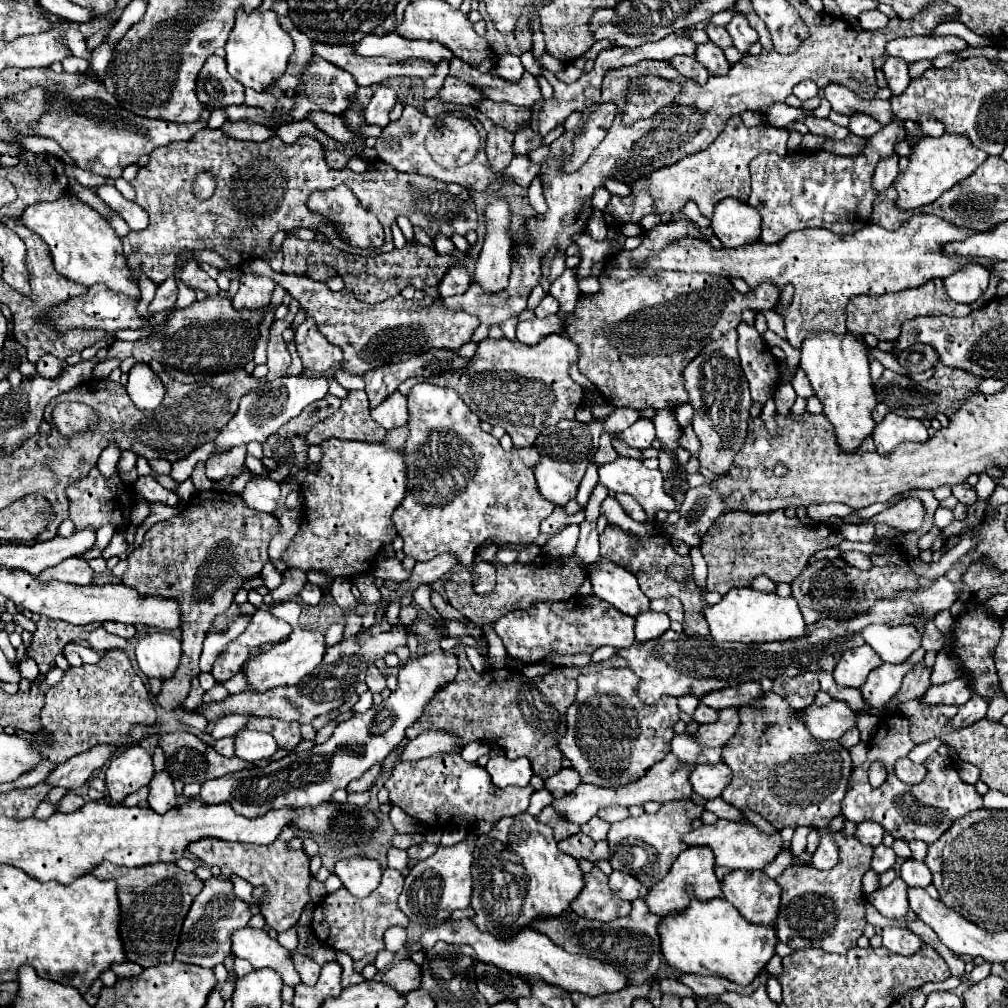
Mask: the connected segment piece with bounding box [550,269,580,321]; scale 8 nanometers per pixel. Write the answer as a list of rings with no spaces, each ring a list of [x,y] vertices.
[[[566,269],[564,275],[560,275],[554,283],[552,283],[552,289],[550,289],[550,295],[560,303],[560,311],[558,311],[558,317],[564,321],[568,315],[572,315],[574,307],[576,307],[576,301],[578,301],[578,287],[576,287],[576,277],[574,277],[574,271],[572,269]]]

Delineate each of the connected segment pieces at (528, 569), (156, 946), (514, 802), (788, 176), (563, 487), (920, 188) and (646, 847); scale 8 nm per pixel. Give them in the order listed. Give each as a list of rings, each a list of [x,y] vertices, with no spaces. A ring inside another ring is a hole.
[[[488,545],[482,549],[482,561],[496,565],[496,587],[492,593],[488,595],[478,595],[472,589],[470,583],[470,571],[454,571],[446,583],[446,595],[448,595],[448,603],[458,609],[464,617],[468,617],[472,623],[480,625],[484,631],[484,637],[490,643],[490,653],[488,653],[488,663],[492,667],[507,666],[507,652],[502,640],[492,631],[492,623],[496,623],[496,619],[500,619],[502,615],[506,615],[508,611],[516,611],[516,609],[528,609],[534,601],[562,601],[562,599],[570,599],[572,595],[578,593],[582,580],[586,579],[582,574],[580,565],[576,563],[576,559],[572,557],[558,557],[558,559],[548,559],[548,557],[540,557],[536,561],[530,561],[526,565],[522,563],[512,563],[512,565],[504,565],[496,559],[496,545]],[[538,563],[544,563],[544,566],[538,566]]]
[[[104,861],[96,867],[96,871],[92,871],[92,875],[98,879],[114,879],[118,883],[118,897],[122,907],[120,935],[126,959],[142,967],[170,963],[174,959],[182,923],[194,897],[202,891],[204,881],[200,881],[194,873],[184,873],[174,863],[156,863],[128,869]]]
[[[460,753],[456,755],[434,755],[414,763],[398,763],[390,777],[384,781],[384,787],[390,791],[390,803],[398,805],[404,813],[416,821],[438,827],[454,829],[466,827],[474,829],[480,821],[500,821],[502,817],[514,817],[524,813],[534,793],[532,785],[526,787],[492,787],[488,771],[476,763],[466,763]]]
[[[894,119],[890,125],[886,125],[882,131],[878,131],[874,137],[868,139],[868,147],[860,151],[860,155],[854,157],[838,157],[828,151],[802,151],[798,147],[796,151],[790,151],[788,155],[780,157],[776,153],[760,153],[750,161],[750,175],[752,175],[752,193],[748,203],[756,207],[762,215],[762,237],[764,243],[778,243],[788,233],[806,229],[806,227],[826,227],[832,233],[856,233],[860,227],[866,227],[870,223],[872,215],[872,203],[876,199],[876,191],[872,191],[872,175],[880,159],[894,153],[894,147],[898,141],[906,137],[904,123]]]
[[[616,409],[612,411],[604,421],[596,421],[592,419],[590,423],[580,423],[580,421],[568,421],[562,419],[560,423],[556,423],[554,427],[544,429],[538,439],[536,439],[536,449],[542,455],[542,463],[536,465],[536,479],[538,479],[538,491],[552,501],[554,505],[564,507],[570,499],[576,497],[578,485],[586,473],[586,467],[590,463],[590,459],[594,457],[596,449],[598,449],[598,439],[602,433],[616,433],[616,431],[624,431],[628,429],[636,419],[638,419],[640,411],[636,409]]]
[[[944,133],[938,139],[932,137],[922,137],[914,143],[912,153],[910,153],[910,163],[908,167],[898,175],[898,179],[892,183],[892,187],[898,193],[896,199],[896,207],[900,207],[902,211],[908,209],[916,209],[922,205],[932,203],[934,199],[938,199],[944,191],[948,191],[950,187],[954,187],[958,181],[962,181],[964,177],[972,175],[972,171],[976,171],[976,167],[986,159],[988,155],[980,149],[976,149],[966,137],[962,135],[950,135]]]
[[[678,799],[664,803],[654,815],[628,817],[624,821],[612,823],[608,831],[610,845],[610,865],[612,869],[626,871],[636,877],[646,889],[652,889],[660,879],[666,877],[672,863],[688,845],[682,841],[682,835],[692,829],[692,821],[704,813],[704,807],[692,803],[690,799]]]

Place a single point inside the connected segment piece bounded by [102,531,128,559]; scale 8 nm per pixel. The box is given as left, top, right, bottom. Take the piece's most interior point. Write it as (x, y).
(118, 545)

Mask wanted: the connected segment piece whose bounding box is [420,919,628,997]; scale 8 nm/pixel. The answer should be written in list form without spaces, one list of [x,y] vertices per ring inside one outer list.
[[[460,919],[460,921],[446,921],[434,929],[422,931],[420,945],[424,951],[434,947],[436,941],[472,945],[476,955],[478,955],[478,961],[492,963],[492,965],[506,969],[510,973],[520,971],[526,975],[540,975],[546,983],[558,985],[558,987],[566,989],[568,993],[576,991],[576,993],[584,993],[584,995],[594,997],[600,993],[614,993],[614,991],[628,987],[628,977],[620,975],[620,971],[616,971],[616,967],[612,967],[610,963],[602,963],[602,961],[592,959],[588,955],[570,955],[560,945],[552,943],[546,935],[542,935],[534,929],[522,929],[514,937],[506,939],[506,937],[498,937],[498,935],[480,931],[474,923],[470,923],[470,919]]]

